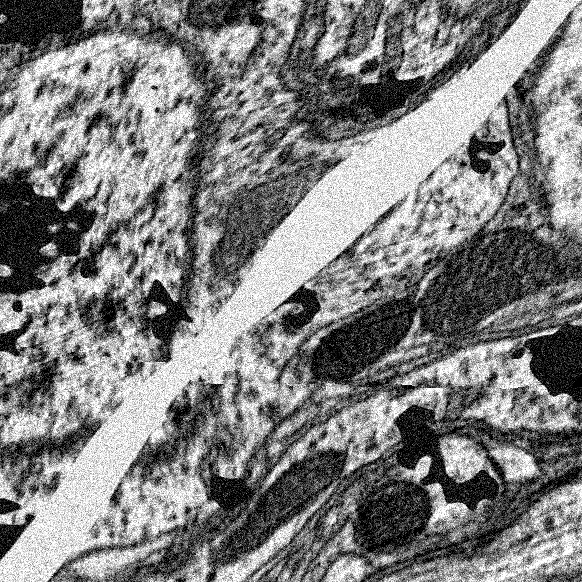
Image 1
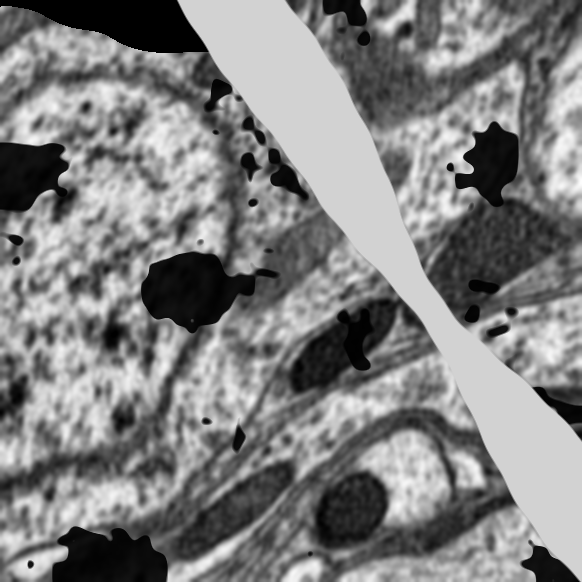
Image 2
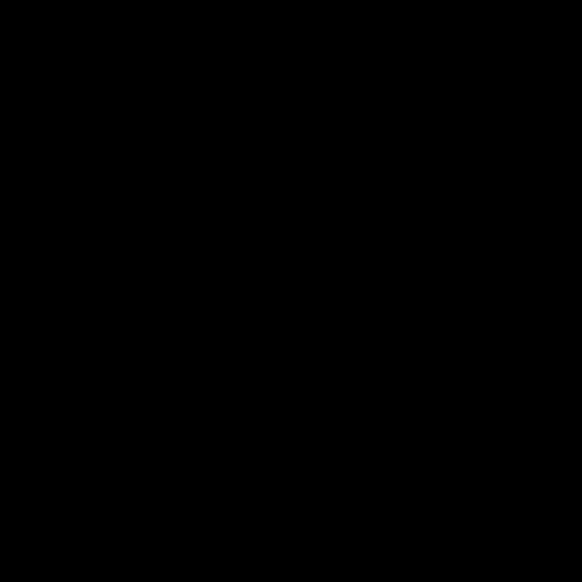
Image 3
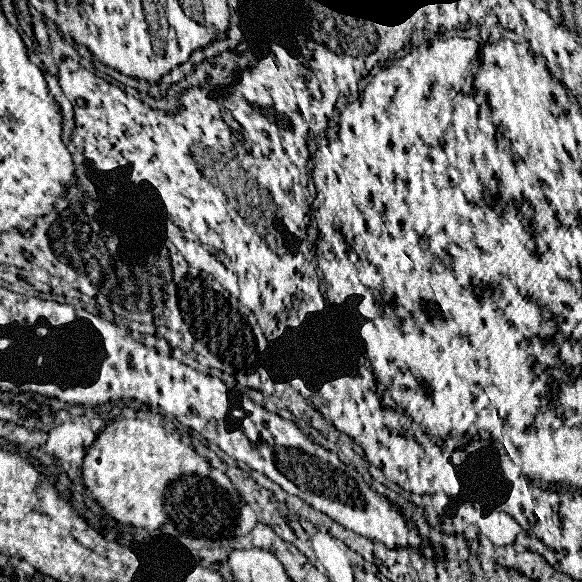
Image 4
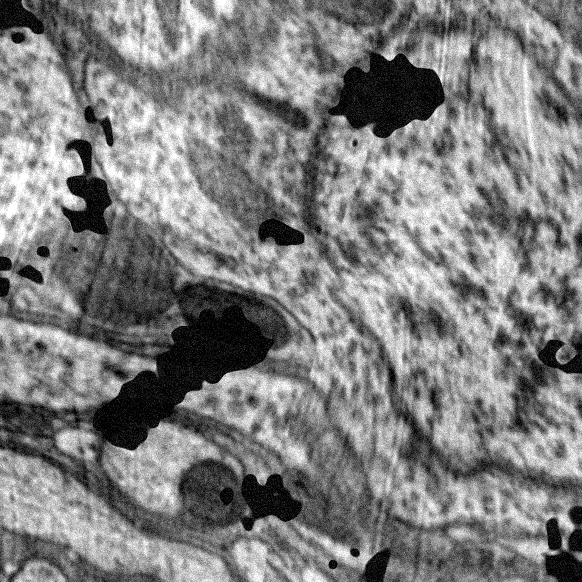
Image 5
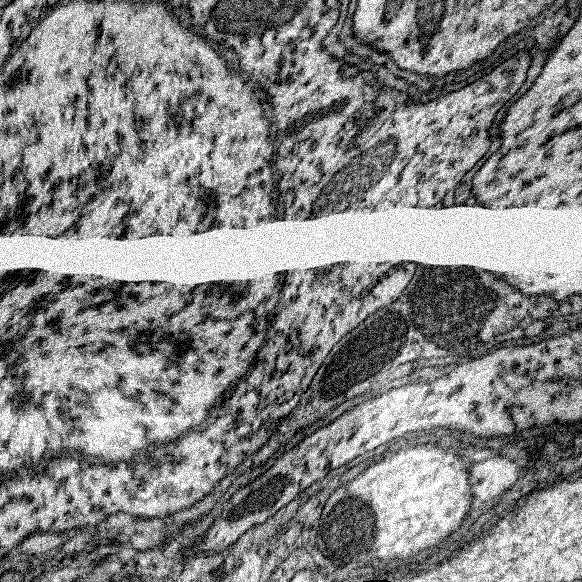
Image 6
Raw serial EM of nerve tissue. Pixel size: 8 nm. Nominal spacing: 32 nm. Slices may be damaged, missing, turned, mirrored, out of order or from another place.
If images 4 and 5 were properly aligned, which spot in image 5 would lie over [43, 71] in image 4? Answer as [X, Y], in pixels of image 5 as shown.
[69, 77]

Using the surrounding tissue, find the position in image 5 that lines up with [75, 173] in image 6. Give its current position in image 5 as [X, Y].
[533, 213]

